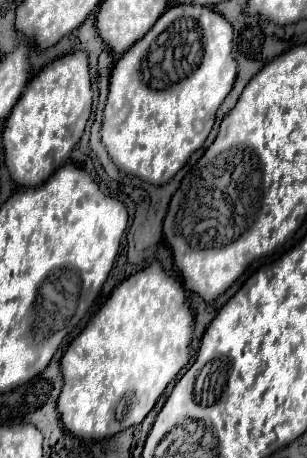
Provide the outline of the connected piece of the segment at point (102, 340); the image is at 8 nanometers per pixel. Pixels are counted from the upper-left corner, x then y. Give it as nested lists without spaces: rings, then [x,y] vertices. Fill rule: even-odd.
[[[156,261],[142,271],[124,279],[84,327],[84,331],[68,345],[62,357],[64,387],[58,397],[58,411],[64,427],[82,439],[106,439],[124,431],[150,413],[168,383],[188,365],[188,349],[194,333],[194,315],[182,281],[164,271]]]

